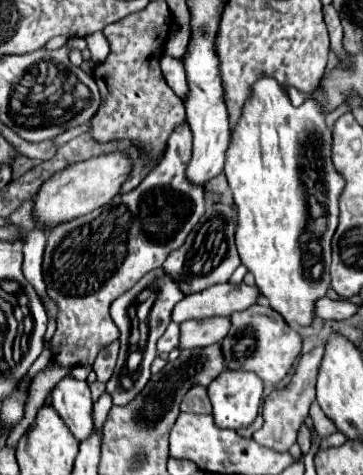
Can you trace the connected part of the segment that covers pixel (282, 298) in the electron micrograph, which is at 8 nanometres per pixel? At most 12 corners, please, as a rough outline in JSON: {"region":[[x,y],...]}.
{"region":[[268,75],[224,173],[242,265],[290,325],[330,287],[346,185],[318,101]]}

